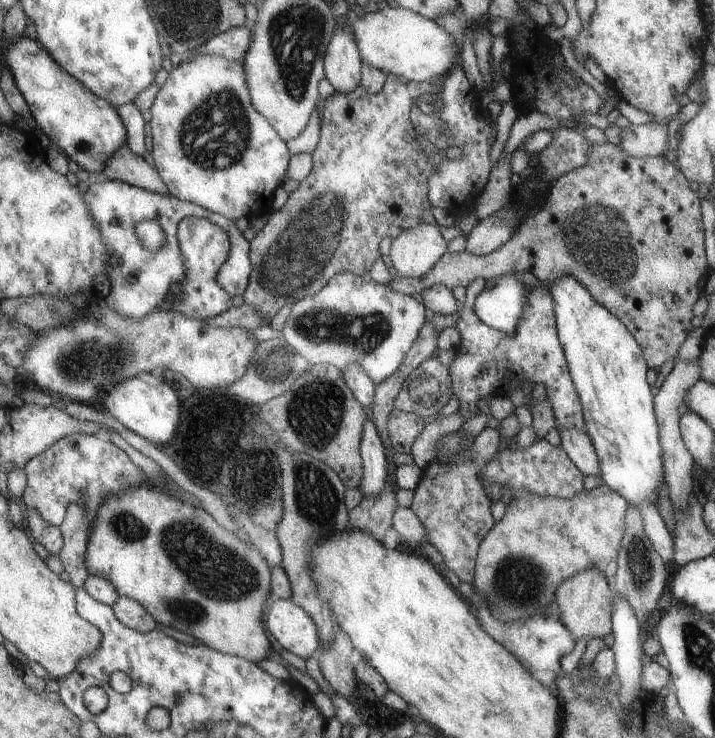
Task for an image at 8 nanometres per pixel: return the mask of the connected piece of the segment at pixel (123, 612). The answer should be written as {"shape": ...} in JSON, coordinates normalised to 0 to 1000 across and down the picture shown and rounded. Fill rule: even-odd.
{"shape":[[[166,808],[157,822],[162,836],[178,850],[200,858],[221,851],[218,839],[192,813]]]}

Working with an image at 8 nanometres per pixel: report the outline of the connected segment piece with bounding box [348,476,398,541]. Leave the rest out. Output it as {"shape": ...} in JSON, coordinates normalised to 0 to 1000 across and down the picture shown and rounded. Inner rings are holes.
{"shape":[[[543,645],[543,653],[538,656],[538,660],[534,663],[531,672],[516,672],[503,679],[501,686],[497,686],[492,691],[488,692],[488,710],[487,715],[490,717],[506,717],[520,722],[530,733],[537,732],[537,725],[543,721],[550,713],[550,696],[557,688],[554,679],[552,659]]]}

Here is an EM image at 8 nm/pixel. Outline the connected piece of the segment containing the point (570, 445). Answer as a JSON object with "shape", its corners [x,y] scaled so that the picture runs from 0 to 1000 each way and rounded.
{"shape":[[[806,581],[783,584],[786,607],[820,645],[841,648],[839,625],[827,593]]]}

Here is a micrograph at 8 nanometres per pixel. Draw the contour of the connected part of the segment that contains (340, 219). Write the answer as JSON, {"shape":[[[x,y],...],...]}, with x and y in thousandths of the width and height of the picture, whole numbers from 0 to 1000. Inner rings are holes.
{"shape":[[[541,100],[530,126],[517,127],[503,114],[492,126],[469,125],[445,138],[449,172],[446,191],[435,209],[436,233],[418,247],[394,282],[379,287],[372,305],[348,328],[354,366],[340,402],[375,436],[400,412],[411,412],[453,392],[473,370],[490,367],[506,374],[510,364],[515,369],[533,350],[529,336],[534,322],[554,322],[568,310],[590,304],[594,282],[604,282],[600,272],[603,237],[622,214],[648,213],[642,205],[629,202],[621,209],[592,207],[582,190],[578,146],[590,127],[603,126],[610,134],[613,107],[582,111]]]}

